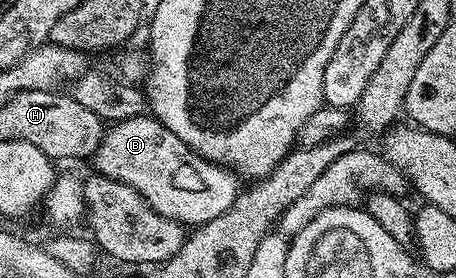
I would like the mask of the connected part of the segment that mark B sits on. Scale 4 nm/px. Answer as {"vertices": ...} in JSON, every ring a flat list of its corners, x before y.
{"vertices":[[153,115,113,122,103,132,102,142,100,147,96,147,92,164,100,175,128,183,128,187,136,190,153,209,160,211,160,215,180,221,186,227,197,227,216,219,216,215,224,215,224,211,232,207,240,192,239,178,231,170,223,169,221,165,215,165,213,161,196,155,196,151,176,139,176,135,172,135,172,131,168,131,168,127,164,127]]}

